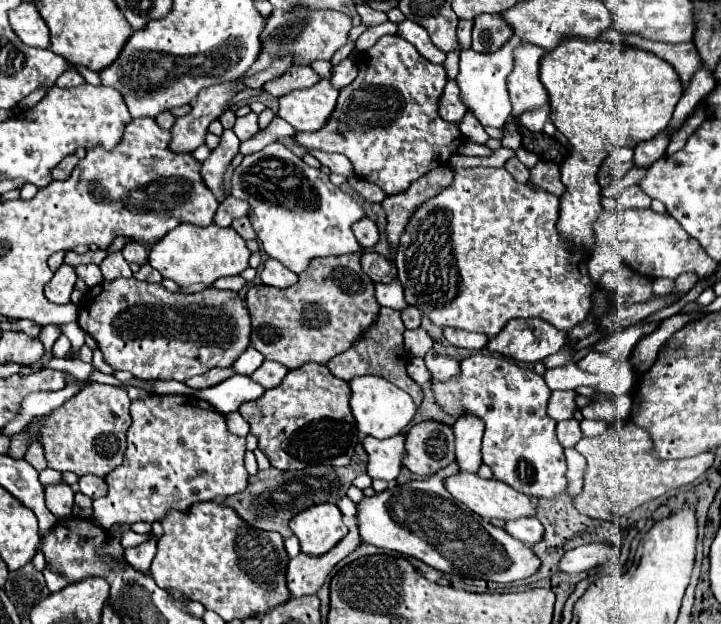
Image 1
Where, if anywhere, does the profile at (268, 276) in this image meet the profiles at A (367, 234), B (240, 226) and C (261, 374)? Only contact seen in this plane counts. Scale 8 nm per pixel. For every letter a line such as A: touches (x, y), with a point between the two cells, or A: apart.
A: apart
B: apart
C: apart

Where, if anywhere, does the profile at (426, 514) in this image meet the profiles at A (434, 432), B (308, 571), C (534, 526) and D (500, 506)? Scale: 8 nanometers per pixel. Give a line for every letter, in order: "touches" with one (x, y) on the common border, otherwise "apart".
A: touches (428, 475)
B: touches (357, 529)
C: touches (516, 538)
D: touches (460, 502)

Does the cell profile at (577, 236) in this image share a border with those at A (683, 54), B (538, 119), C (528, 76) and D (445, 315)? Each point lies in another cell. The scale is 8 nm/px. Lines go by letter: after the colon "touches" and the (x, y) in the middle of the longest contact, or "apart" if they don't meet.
A: touches (649, 52)
B: touches (549, 111)
C: touches (540, 80)
D: touches (561, 237)

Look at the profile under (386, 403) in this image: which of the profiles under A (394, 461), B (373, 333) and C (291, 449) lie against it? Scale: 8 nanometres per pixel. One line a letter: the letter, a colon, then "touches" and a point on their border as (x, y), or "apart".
A: touches (383, 438)
B: touches (387, 380)
C: touches (350, 408)

